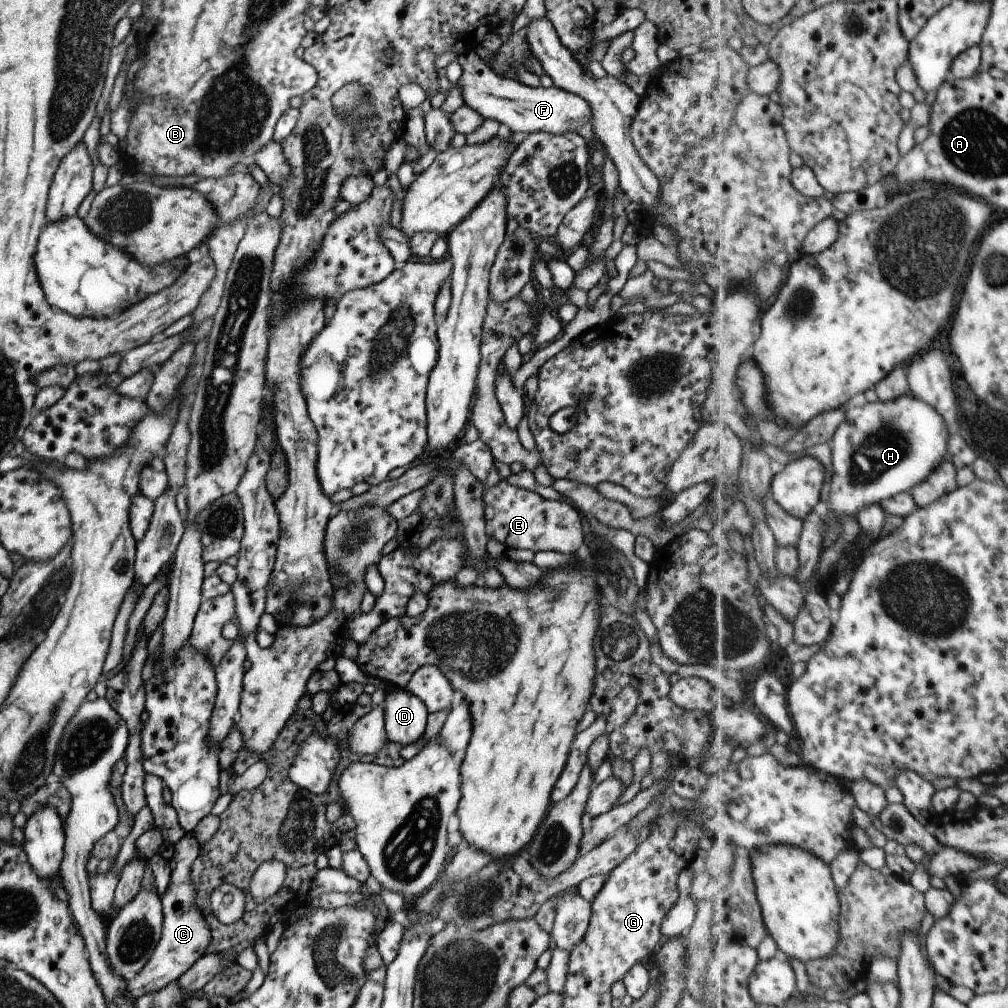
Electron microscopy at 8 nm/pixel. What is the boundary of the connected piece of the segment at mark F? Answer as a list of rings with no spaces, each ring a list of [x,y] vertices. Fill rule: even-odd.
[[[470,52],[461,60],[462,72],[457,82],[451,86],[459,86],[463,105],[480,114],[483,119],[493,119],[511,134],[522,135],[533,132],[549,132],[563,134],[576,132],[590,119],[589,102],[577,94],[557,88],[530,87],[519,81],[496,74],[477,56]]]

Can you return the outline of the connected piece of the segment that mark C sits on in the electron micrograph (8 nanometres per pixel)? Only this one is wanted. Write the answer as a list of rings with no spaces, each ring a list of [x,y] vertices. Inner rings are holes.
[[[184,834],[174,845],[174,853],[170,858],[170,878],[161,894],[162,922],[160,938],[145,963],[145,966],[134,975],[126,978],[123,994],[131,1000],[137,1000],[143,994],[151,994],[167,986],[169,982],[177,980],[198,958],[204,955],[205,948],[209,946],[209,926],[201,912],[193,906],[193,886],[191,886],[191,869],[195,858],[199,856],[197,840],[192,834]]]

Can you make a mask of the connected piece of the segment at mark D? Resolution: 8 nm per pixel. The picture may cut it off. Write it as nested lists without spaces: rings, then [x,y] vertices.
[[[381,683],[377,687],[385,694],[381,705],[387,739],[401,746],[421,740],[428,715],[423,702],[406,689],[391,687],[386,690]]]

